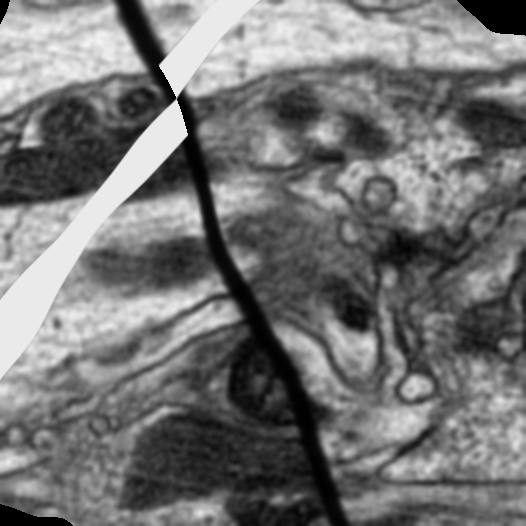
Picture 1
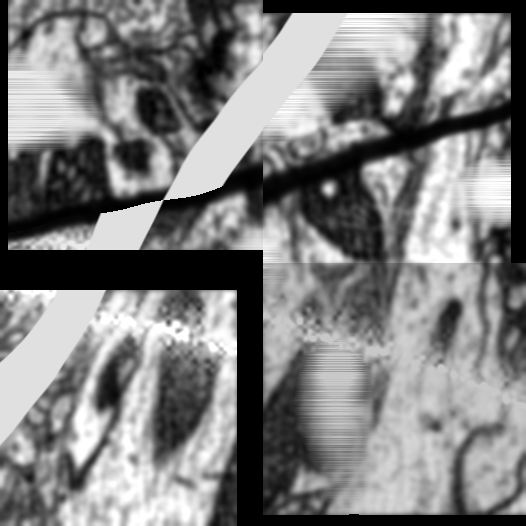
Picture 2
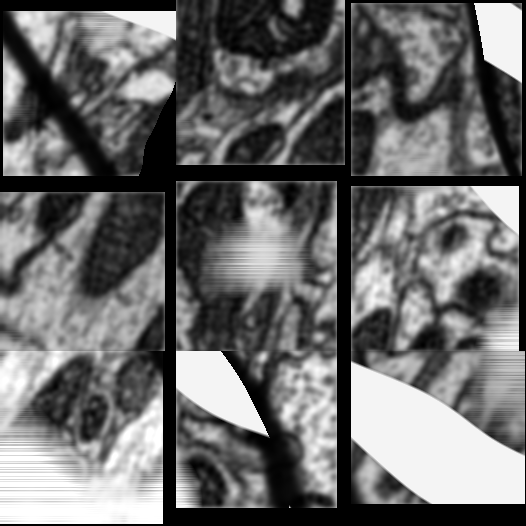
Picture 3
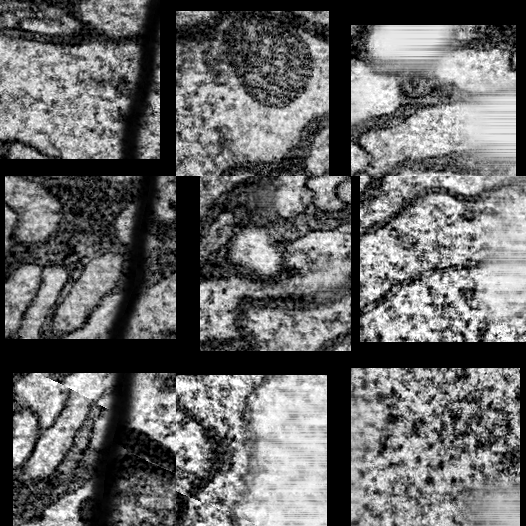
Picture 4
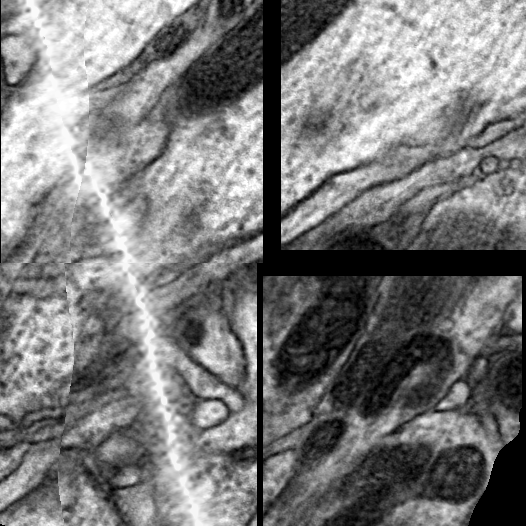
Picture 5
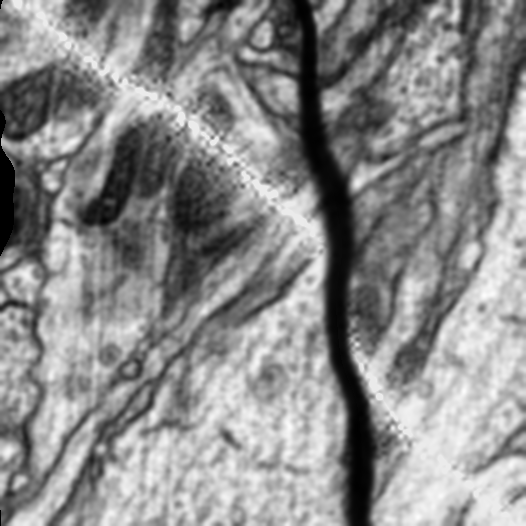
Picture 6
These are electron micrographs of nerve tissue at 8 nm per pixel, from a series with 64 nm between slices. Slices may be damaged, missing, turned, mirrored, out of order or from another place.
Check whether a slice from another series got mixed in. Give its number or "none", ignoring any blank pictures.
4

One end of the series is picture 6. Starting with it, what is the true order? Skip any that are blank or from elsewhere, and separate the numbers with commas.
6, 5, 1, 2, 3

